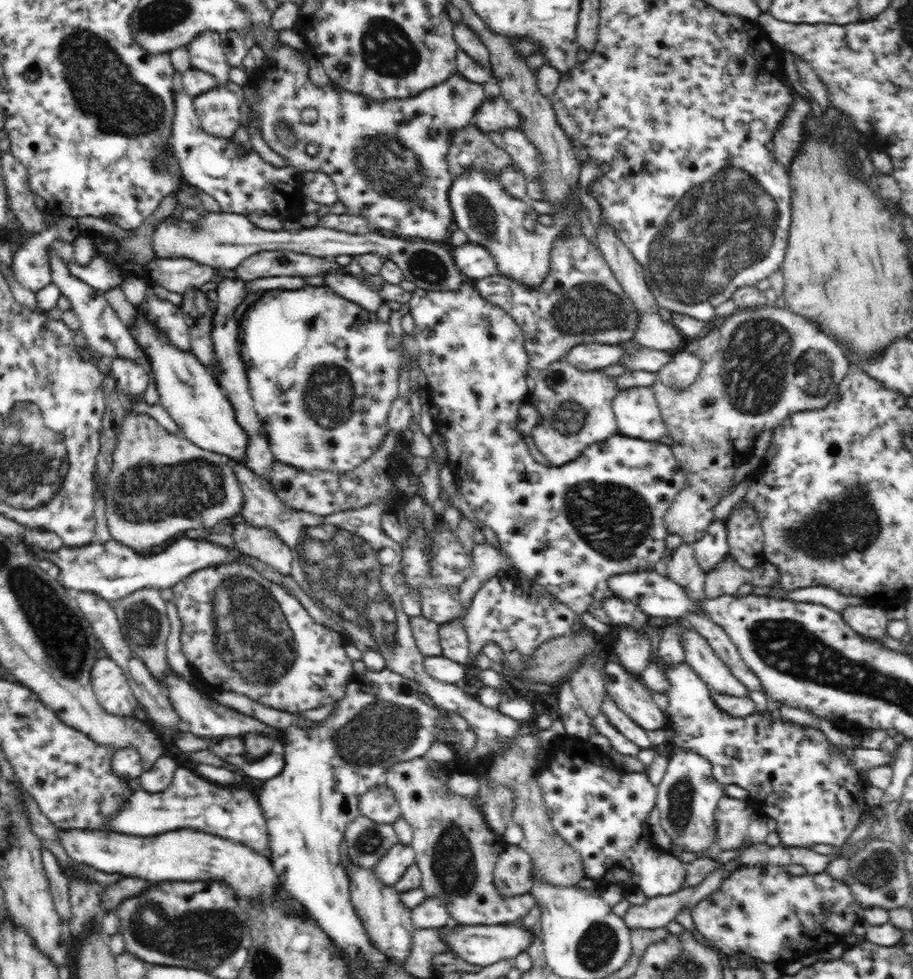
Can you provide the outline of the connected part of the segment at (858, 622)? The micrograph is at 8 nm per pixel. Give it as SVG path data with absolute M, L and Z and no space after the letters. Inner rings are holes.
M848 606L841 612L846 624L853 628L859 635L870 639L881 639L887 635L889 616L884 609L875 606Z

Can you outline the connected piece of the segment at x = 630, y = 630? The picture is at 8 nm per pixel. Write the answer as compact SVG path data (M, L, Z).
M649 620L643 624L641 633L634 627L620 628L616 646L614 646L620 665L637 678L642 671L645 671L644 667L649 663L650 648L652 648L650 630L652 625Z

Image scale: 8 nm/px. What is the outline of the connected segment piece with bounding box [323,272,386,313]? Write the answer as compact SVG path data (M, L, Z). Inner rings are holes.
M330 272L330 274L324 274L323 278L336 294L359 304L370 312L376 313L378 308L386 302L376 288L352 274Z

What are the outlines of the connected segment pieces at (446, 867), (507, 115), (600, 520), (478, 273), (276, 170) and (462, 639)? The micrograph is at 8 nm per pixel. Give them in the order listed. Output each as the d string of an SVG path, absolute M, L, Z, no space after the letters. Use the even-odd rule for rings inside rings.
M416 757L409 761L398 762L392 766L392 768L388 768L385 775L384 785L390 788L390 790L394 791L396 794L396 799L399 802L399 806L402 812L402 818L409 824L409 826L413 829L413 840L411 847L414 850L416 855L415 864L418 865L419 870L421 871L421 889L426 893L427 897L438 897L442 900L442 903L448 907L448 912L452 915L452 918L456 920L457 923L463 925L492 925L492 924L508 924L514 923L518 919L521 919L523 916L526 916L528 912L532 910L536 906L536 901L534 897L530 894L526 893L525 895L518 895L513 897L502 897L498 891L496 891L494 885L494 870L496 864L498 863L498 858L502 852L507 848L508 844L506 843L503 836L493 832L491 828L489 828L489 824L487 824L487 820L483 817L482 812L479 812L472 804L470 797L464 796L450 796L448 792L446 792L445 784L448 783L449 776L451 773L447 770L447 767L443 767L443 775L435 776L432 775L430 771L430 764L436 764L436 761L428 761L423 757Z
M500 94L493 99L486 99L477 108L474 125L484 132L502 132L506 129L522 129L524 120L516 109Z
M473 281L462 283L458 290L431 291L416 287L411 292L409 300L409 313L414 320L414 335L416 344L420 350L419 362L422 373L426 375L426 382L429 389L430 402L438 407L438 416L436 423L442 422L442 426L448 431L444 432L444 438L451 440L451 450L448 450L448 460L446 464L451 472L457 478L464 500L472 507L472 510L478 521L489 526L496 533L501 548L506 551L513 562L513 567L524 573L530 581L537 582L552 593L555 598L572 608L576 612L577 618L573 624L571 632L582 631L583 622L579 616L587 609L592 607L601 607L603 600L608 596L608 580L612 576L652 569L654 564L660 562L666 550L666 537L669 532L667 525L664 524L664 515L676 495L686 484L685 472L679 466L679 461L674 457L673 450L666 444L659 441L642 440L636 437L624 436L620 434L609 436L606 440L594 443L585 448L583 454L573 462L568 462L560 467L548 467L539 464L530 455L528 446L524 443L525 435L517 426L517 416L520 407L528 402L529 390L527 389L526 378L528 376L528 356L525 350L524 332L512 316L503 308L488 302L480 295Z
M474 242L455 246L451 250L456 266L472 280L497 274L496 261L488 249Z
M186 91L173 94L173 105L174 120L169 144L186 182L213 196L224 213L246 215L256 211L282 222L300 218L304 194L302 174L298 170L292 166L274 166L255 150L239 152L228 138L209 135L201 128L193 98Z
M461 618L439 625L439 643L446 658L461 665L469 662L469 640Z

